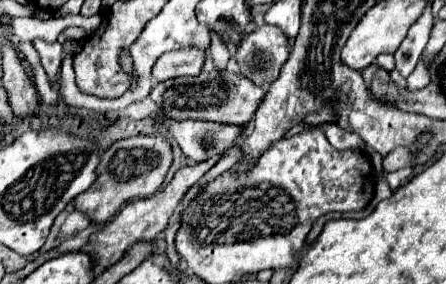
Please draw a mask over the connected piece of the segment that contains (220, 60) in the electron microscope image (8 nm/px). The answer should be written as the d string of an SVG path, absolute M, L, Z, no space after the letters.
M211 32L211 45L209 52L213 58L214 64L218 70L224 70L232 58L226 45L222 42L221 38L215 32Z

